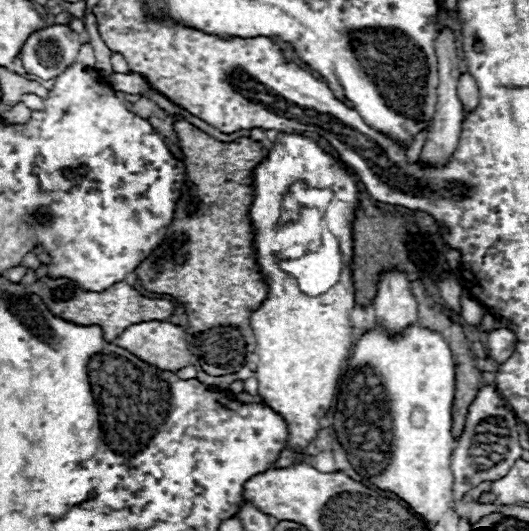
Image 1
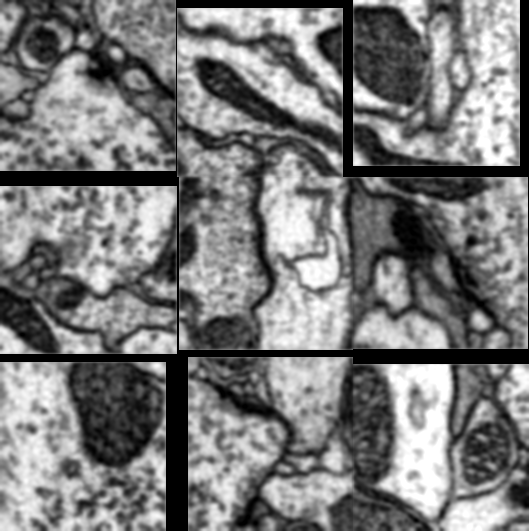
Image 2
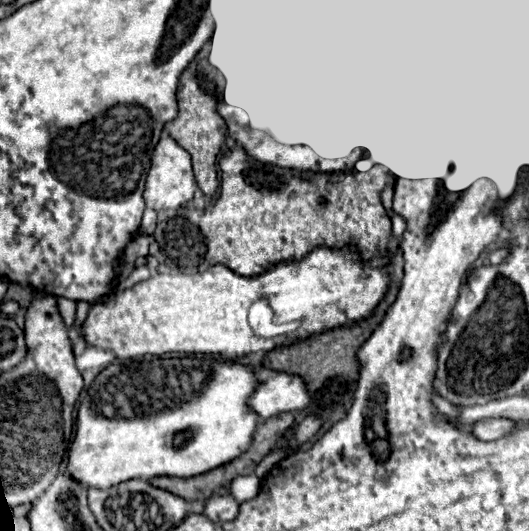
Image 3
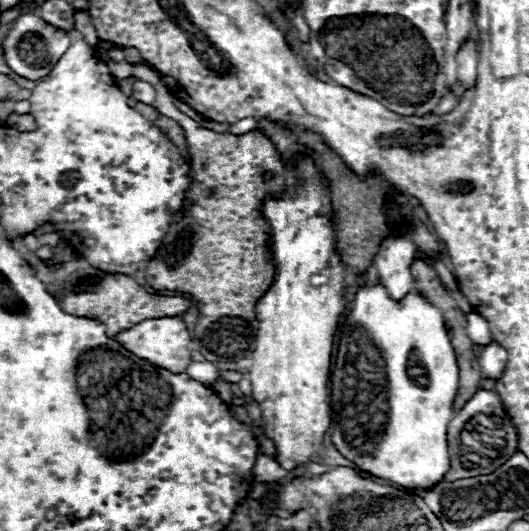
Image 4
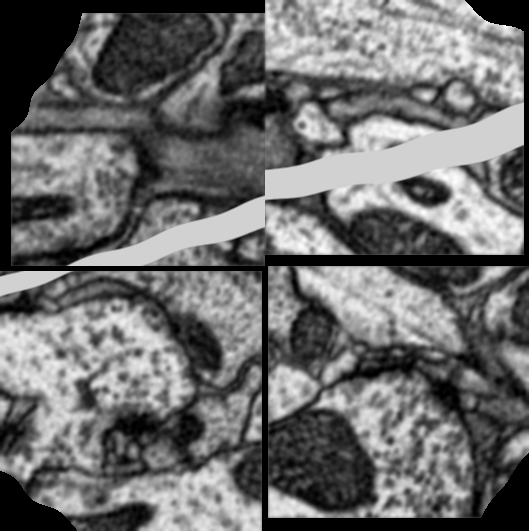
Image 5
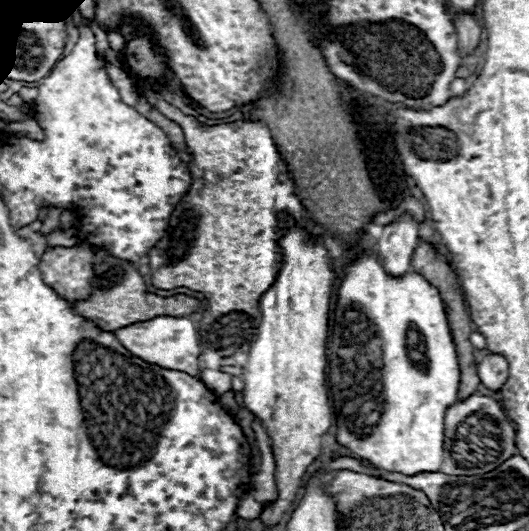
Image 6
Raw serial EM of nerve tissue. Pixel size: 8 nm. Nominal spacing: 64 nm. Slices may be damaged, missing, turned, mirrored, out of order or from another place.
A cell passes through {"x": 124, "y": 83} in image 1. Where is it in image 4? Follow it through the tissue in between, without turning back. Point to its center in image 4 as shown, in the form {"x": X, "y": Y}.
{"x": 142, "y": 91}

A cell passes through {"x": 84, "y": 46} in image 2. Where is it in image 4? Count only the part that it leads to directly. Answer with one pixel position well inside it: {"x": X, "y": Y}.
{"x": 83, "y": 25}

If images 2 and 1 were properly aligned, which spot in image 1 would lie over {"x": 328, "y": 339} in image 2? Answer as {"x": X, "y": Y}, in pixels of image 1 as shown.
{"x": 326, "y": 344}

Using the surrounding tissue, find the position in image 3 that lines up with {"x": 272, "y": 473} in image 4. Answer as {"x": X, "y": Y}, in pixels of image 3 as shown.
{"x": 62, "y": 313}

